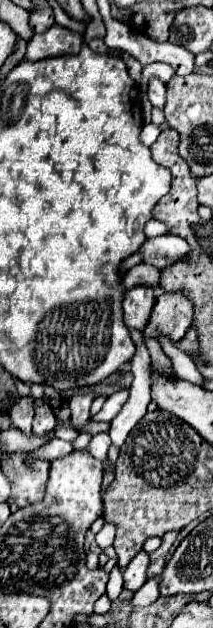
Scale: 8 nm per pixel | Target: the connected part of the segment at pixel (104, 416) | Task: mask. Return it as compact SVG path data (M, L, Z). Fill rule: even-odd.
M118 390L118 392L114 392L112 396L106 398L102 410L100 410L96 416L92 416L92 422L110 422L110 420L120 412L120 408L122 408L122 404L124 404L126 400L128 400L128 390Z

